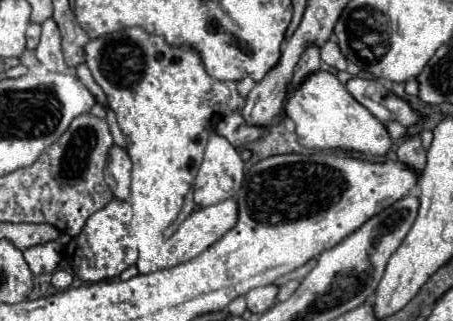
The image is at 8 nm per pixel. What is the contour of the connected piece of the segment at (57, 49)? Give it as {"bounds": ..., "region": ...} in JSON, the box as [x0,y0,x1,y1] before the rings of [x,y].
{"bounds":[35,19,73,73],"region":[[[47,19],[43,25],[43,33],[41,33],[41,41],[35,49],[37,59],[49,69],[49,71],[57,71],[57,73],[73,73],[73,67],[67,67],[63,61],[63,53],[61,53],[61,33],[59,27],[53,19]]]}

